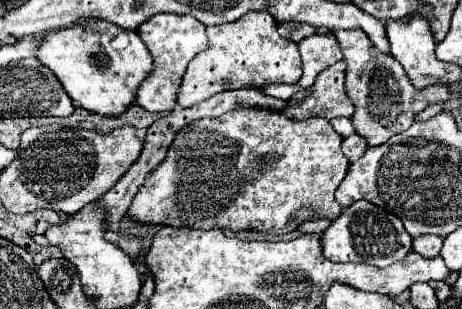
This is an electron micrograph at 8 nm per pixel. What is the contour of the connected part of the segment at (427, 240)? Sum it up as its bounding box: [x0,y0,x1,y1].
[413,235,443,257]

